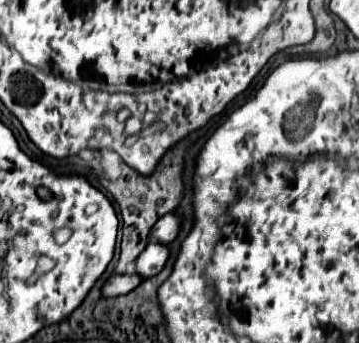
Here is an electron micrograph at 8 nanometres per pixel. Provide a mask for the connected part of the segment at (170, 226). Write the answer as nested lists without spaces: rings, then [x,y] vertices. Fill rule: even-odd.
[[[165,214],[151,228],[149,238],[153,242],[159,242],[159,244],[169,244],[169,242],[173,242],[177,238],[177,232],[179,232],[179,218],[175,214]]]

